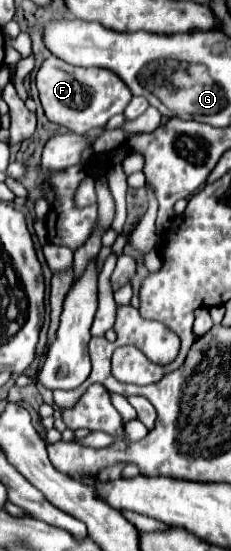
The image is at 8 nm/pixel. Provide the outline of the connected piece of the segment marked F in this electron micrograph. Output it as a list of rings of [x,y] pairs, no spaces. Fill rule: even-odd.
[[[47,57],[43,61],[43,65],[35,75],[35,83],[49,121],[63,125],[79,135],[87,133],[89,129],[103,127],[113,115],[123,113],[123,109],[131,101],[127,85],[113,71],[101,67],[73,67],[55,57]]]

